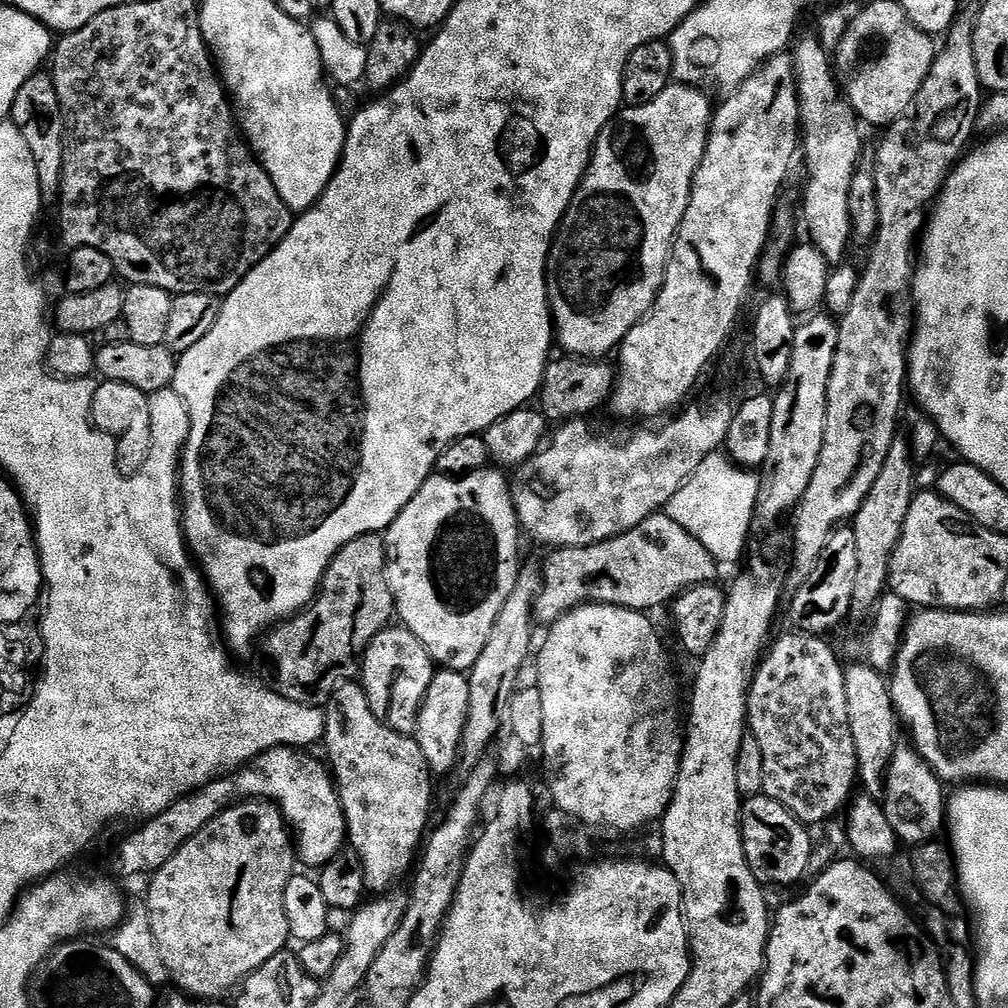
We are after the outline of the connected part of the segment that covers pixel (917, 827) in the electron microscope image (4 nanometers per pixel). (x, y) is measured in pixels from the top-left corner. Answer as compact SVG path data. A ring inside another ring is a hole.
M911 746L897 747L884 779L882 803L896 839L905 845L919 846L935 841L946 828L945 785L933 774L932 767Z

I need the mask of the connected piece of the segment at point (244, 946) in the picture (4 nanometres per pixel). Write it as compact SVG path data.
M255 798L245 799L243 802L233 803L231 806L219 812L205 828L200 828L190 842L186 842L171 858L156 872L151 873L152 885L148 888L148 913L150 914L150 926L154 930L154 942L158 942L158 950L162 954L162 962L166 962L168 979L174 985L177 984L179 991L185 996L191 996L197 1000L215 1002L219 996L224 996L228 991L244 983L244 980L251 972L256 972L258 966L262 966L274 954L285 951L289 943L290 935L288 930L286 910L283 909L283 892L286 884L293 876L292 856L294 860L294 840L290 835L290 829L284 815L271 800L257 800Z

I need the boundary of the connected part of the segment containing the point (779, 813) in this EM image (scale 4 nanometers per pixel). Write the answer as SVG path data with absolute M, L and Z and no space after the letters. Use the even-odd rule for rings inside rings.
M749 796L740 806L740 833L744 843L744 853L749 870L761 886L768 884L796 884L804 876L808 863L814 860L814 840L808 837L809 829L800 823L782 802L774 802L774 798L765 796Z

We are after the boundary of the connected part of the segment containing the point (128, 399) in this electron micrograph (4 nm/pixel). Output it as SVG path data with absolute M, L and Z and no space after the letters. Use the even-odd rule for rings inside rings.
M103 381L97 385L91 400L93 427L116 441L116 468L120 476L133 477L144 466L152 451L154 421L150 418L149 395L126 383Z

